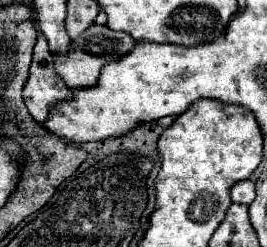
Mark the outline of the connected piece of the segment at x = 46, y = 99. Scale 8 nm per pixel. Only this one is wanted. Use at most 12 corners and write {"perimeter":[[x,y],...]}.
{"perimeter":[[38,31],[22,91],[30,115],[44,123],[54,103],[72,91],[54,71]]}

